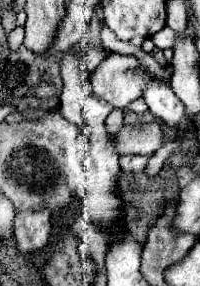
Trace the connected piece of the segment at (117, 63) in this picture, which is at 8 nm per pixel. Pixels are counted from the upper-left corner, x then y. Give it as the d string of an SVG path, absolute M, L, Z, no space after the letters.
M109 55L91 75L93 93L113 107L125 109L131 101L141 97L145 83L169 83L169 79L159 79L151 75L137 57Z

